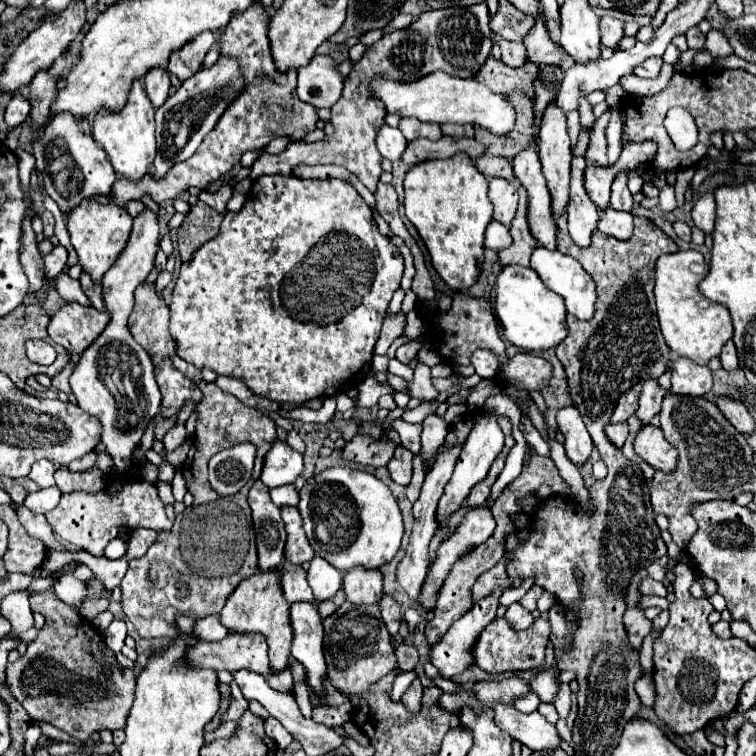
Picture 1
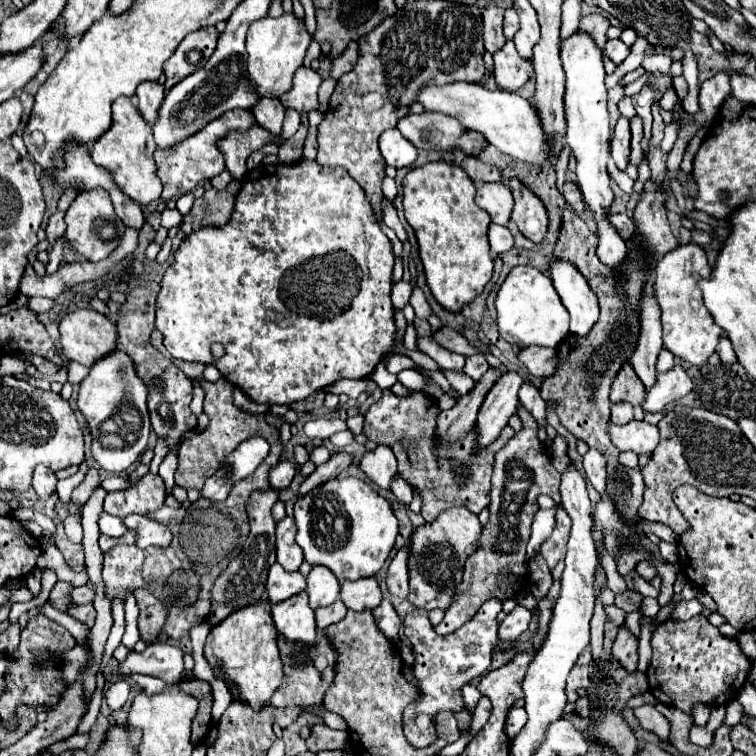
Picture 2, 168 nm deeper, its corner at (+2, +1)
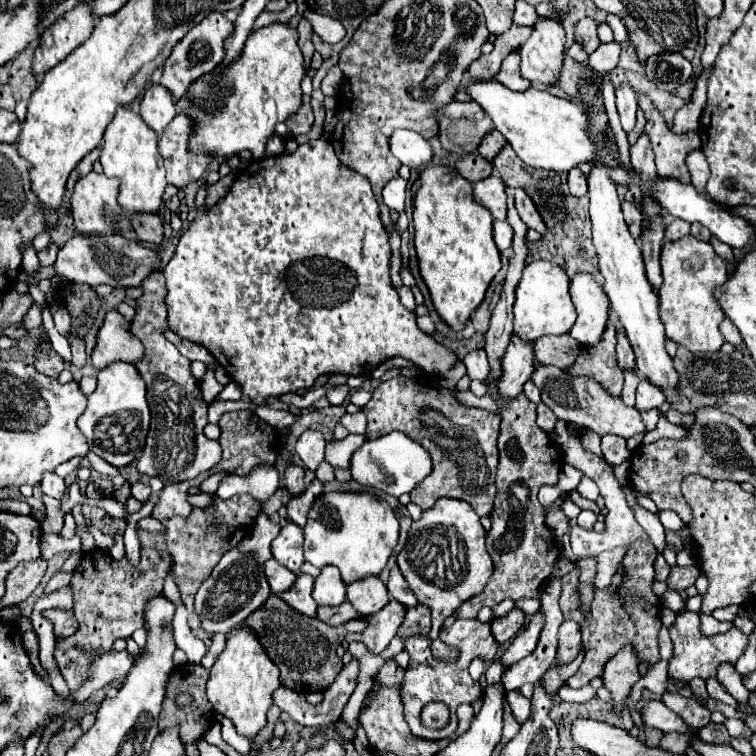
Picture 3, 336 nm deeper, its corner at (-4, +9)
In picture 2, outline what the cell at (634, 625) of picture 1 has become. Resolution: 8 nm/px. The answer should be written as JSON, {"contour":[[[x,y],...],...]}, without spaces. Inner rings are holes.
{"contour":[[[623,626],[619,628],[617,638],[613,642],[611,660],[617,662],[617,664],[621,664],[621,668],[625,668],[627,672],[635,672],[637,670],[637,640]]]}

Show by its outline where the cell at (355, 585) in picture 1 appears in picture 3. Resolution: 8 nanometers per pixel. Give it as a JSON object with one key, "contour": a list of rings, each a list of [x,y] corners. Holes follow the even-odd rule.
{"contour":[[[367,576],[347,586],[347,600],[361,616],[369,616],[389,602],[389,592],[379,576]]]}

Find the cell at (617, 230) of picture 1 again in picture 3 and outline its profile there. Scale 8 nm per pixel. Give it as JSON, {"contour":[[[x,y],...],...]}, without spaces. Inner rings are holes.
{"contour":[[[623,202],[623,214],[625,214],[625,222],[627,222],[629,232],[633,234],[633,238],[639,238],[641,222],[643,222],[641,210],[635,204],[631,204],[631,202]]]}

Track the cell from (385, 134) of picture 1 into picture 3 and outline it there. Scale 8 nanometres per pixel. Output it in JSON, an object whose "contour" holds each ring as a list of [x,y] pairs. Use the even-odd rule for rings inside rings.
{"contour":[[[405,128],[395,130],[389,138],[389,144],[395,158],[399,158],[399,162],[407,164],[409,168],[425,166],[433,156],[429,142],[413,130],[405,130]]]}

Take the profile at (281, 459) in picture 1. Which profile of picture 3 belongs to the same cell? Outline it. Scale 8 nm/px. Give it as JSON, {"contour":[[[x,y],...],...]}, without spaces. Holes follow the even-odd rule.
{"contour":[[[289,464],[287,470],[285,470],[285,488],[287,488],[291,494],[299,494],[299,492],[303,492],[303,490],[305,490],[303,476],[305,476],[305,470],[303,470],[301,466]]]}

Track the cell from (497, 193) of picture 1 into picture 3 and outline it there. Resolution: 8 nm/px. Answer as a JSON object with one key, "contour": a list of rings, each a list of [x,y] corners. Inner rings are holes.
{"contour":[[[489,176],[485,180],[479,180],[473,186],[473,196],[479,204],[491,210],[493,218],[505,220],[507,218],[507,196],[505,196],[505,182],[497,176]]]}

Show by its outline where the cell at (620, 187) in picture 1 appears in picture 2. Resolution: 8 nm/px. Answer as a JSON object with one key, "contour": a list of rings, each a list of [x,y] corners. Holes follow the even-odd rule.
{"contour":[[[621,116],[615,124],[615,132],[611,138],[611,156],[619,170],[625,170],[625,166],[629,164],[629,140],[631,140],[629,120]]]}

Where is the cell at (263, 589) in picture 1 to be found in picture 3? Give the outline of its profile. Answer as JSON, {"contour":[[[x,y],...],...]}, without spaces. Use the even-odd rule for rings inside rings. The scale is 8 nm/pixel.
{"contour":[[[247,624],[235,626],[233,632],[227,634],[227,644],[217,656],[207,682],[207,698],[213,708],[219,714],[231,718],[239,734],[251,738],[267,724],[267,710],[271,708],[273,692],[279,686],[279,668],[263,650],[255,630],[251,630]]]}

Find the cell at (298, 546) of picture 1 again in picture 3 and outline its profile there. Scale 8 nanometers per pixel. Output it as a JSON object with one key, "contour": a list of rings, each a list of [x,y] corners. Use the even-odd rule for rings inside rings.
{"contour":[[[293,522],[285,524],[279,536],[273,540],[271,552],[279,564],[299,574],[299,568],[303,564],[303,528]]]}

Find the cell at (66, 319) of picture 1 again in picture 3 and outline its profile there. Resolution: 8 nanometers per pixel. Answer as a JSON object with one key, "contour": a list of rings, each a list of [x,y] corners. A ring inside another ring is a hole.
{"contour":[[[111,310],[105,314],[97,332],[97,346],[91,354],[95,368],[105,368],[111,362],[137,362],[143,356],[143,344],[129,332],[129,322]]]}

